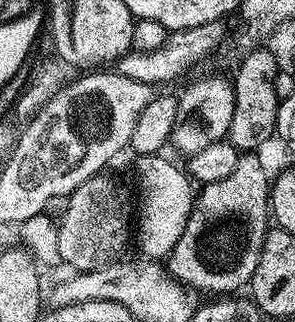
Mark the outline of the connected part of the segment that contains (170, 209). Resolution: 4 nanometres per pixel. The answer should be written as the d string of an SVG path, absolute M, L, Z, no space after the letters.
M144 155L140 161L140 185L144 188L144 202L138 205L138 241L145 258L164 259L182 239L186 219L190 219L194 200L194 182L183 168L180 169L164 155Z

